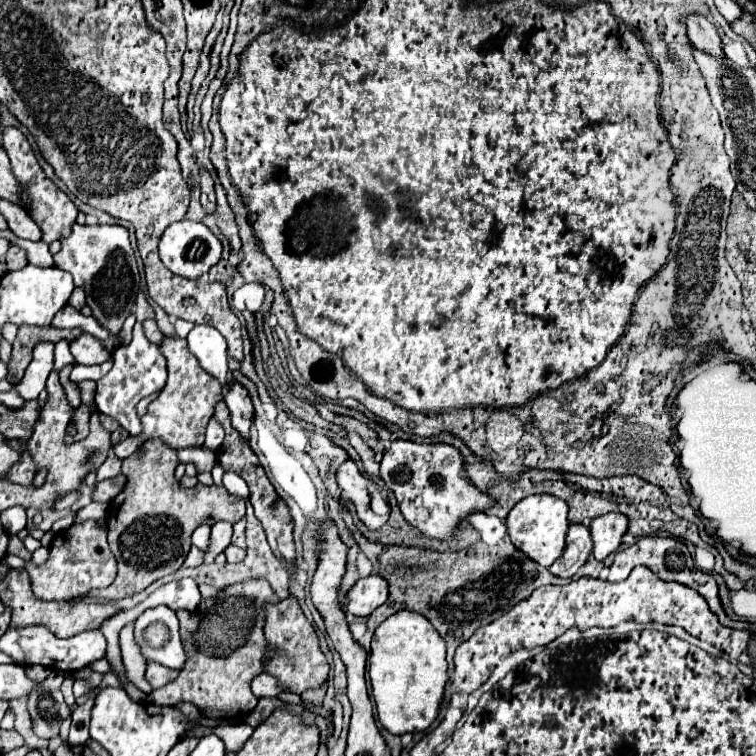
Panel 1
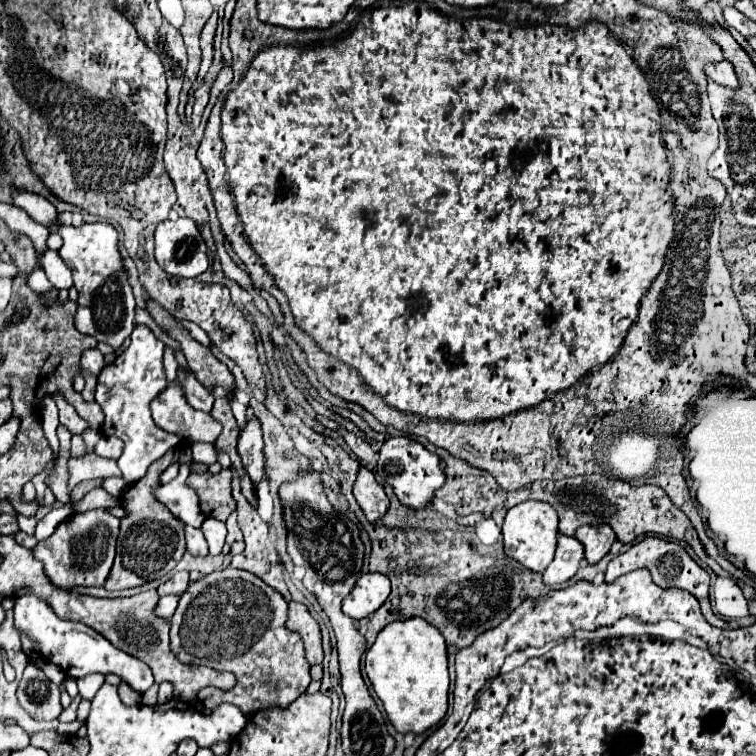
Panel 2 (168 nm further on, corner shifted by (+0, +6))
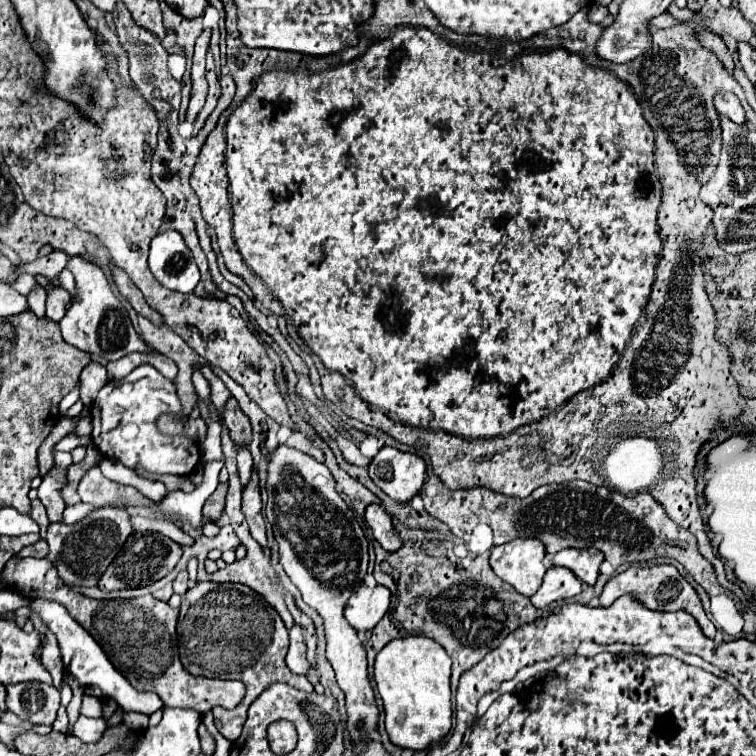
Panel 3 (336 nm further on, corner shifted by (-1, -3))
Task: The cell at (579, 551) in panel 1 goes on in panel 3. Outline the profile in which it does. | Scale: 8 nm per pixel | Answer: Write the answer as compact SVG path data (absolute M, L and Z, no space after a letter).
M550 566L540 590L530 598L536 608L544 608L554 600L566 600L576 594L580 594L582 582L572 574L570 570L564 570L560 566Z

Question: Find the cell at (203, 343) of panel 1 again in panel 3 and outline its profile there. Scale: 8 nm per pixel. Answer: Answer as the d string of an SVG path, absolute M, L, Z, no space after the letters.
M249 446L237 448L237 466L242 488L244 488L250 479L253 468L253 460Z

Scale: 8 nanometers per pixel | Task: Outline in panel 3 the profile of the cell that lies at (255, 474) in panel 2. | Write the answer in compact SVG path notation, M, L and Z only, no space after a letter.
M252 468L252 476L242 490L242 512L248 520L250 534L266 548L266 528L264 528L264 518L262 518L262 498L260 498L260 482L258 482L258 470Z

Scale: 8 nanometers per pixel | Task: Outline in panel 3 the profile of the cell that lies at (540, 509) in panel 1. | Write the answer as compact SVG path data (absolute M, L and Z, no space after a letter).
M514 538L502 546L492 548L490 566L508 584L512 584L520 594L536 594L542 578L546 574L544 566L544 544L534 538Z

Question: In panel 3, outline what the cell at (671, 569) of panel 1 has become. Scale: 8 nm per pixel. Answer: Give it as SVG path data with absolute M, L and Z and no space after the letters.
M630 564L624 572L612 576L606 586L604 586L604 592L600 594L600 606L610 606L616 598L620 598L622 594L628 594L628 592L634 592L642 602L644 606L648 606L650 610L662 610L662 612L676 612L676 610L686 610L688 614L692 614L702 632L708 636L708 638L714 638L716 634L716 626L706 618L704 614L704 608L702 608L702 602L698 598L698 592L694 590L694 586L688 584L688 580L672 566L672 564L650 564L650 566L640 566L640 564Z

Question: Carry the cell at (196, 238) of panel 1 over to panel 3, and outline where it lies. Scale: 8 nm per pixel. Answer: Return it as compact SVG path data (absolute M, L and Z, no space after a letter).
M180 232L156 234L150 244L148 264L154 278L168 290L188 294L200 282L200 270Z

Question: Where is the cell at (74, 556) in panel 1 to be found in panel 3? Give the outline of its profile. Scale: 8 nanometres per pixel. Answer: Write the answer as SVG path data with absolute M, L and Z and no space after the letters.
M98 508L90 512L82 522L66 526L66 524L50 524L48 526L48 560L58 570L60 580L70 586L98 586L98 578L102 578L104 570L112 564L116 554L120 552L126 538L132 534L130 516L124 508Z

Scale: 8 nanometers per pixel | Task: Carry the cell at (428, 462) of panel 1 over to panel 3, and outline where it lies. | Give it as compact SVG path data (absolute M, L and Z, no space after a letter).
M384 446L368 466L374 484L396 502L410 502L426 482L426 462L410 452Z

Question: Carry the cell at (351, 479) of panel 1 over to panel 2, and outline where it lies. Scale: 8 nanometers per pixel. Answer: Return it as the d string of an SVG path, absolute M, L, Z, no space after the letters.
M361 467L361 471L359 471L359 477L353 487L353 495L359 503L359 507L363 509L363 513L367 515L369 523L377 523L389 509L389 499L385 495L383 487L375 481L373 473L365 467Z

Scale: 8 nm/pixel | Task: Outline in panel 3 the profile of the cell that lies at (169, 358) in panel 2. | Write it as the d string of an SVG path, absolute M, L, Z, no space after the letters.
M70 256L66 268L74 274L76 280L76 300L68 308L66 316L60 320L62 338L90 354L98 354L106 360L118 360L130 352L142 352L142 354L156 354L154 348L150 348L134 330L130 316L126 308L120 304L120 300L114 296L108 278L102 270L102 266L90 262L84 256Z

